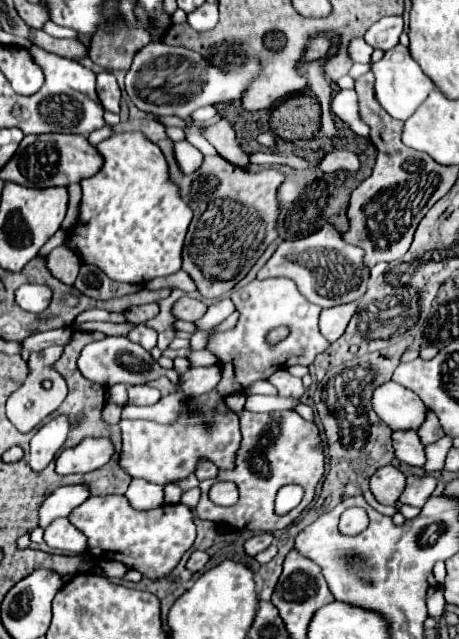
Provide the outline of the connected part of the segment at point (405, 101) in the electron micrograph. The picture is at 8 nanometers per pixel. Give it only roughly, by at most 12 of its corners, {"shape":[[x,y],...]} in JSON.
{"shape":[[401,43],[371,65],[377,101],[407,121],[433,81]]}

